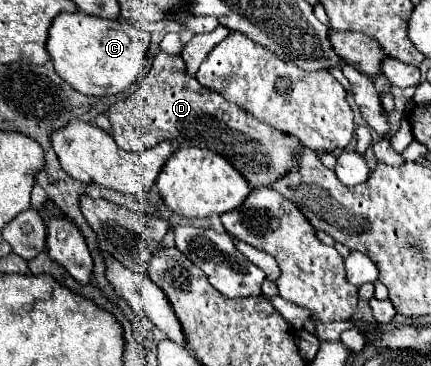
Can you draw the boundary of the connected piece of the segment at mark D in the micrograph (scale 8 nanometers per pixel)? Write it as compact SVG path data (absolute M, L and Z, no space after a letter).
M158 53L152 69L142 77L138 89L132 95L116 101L108 117L112 121L112 137L126 151L144 151L156 147L160 141L178 141L180 145L198 145L226 155L236 169L248 179L250 187L268 187L278 175L296 167L292 149L300 141L292 135L274 131L256 117L240 111L234 103L228 103L220 93L208 91L194 77L184 71L180 55Z

